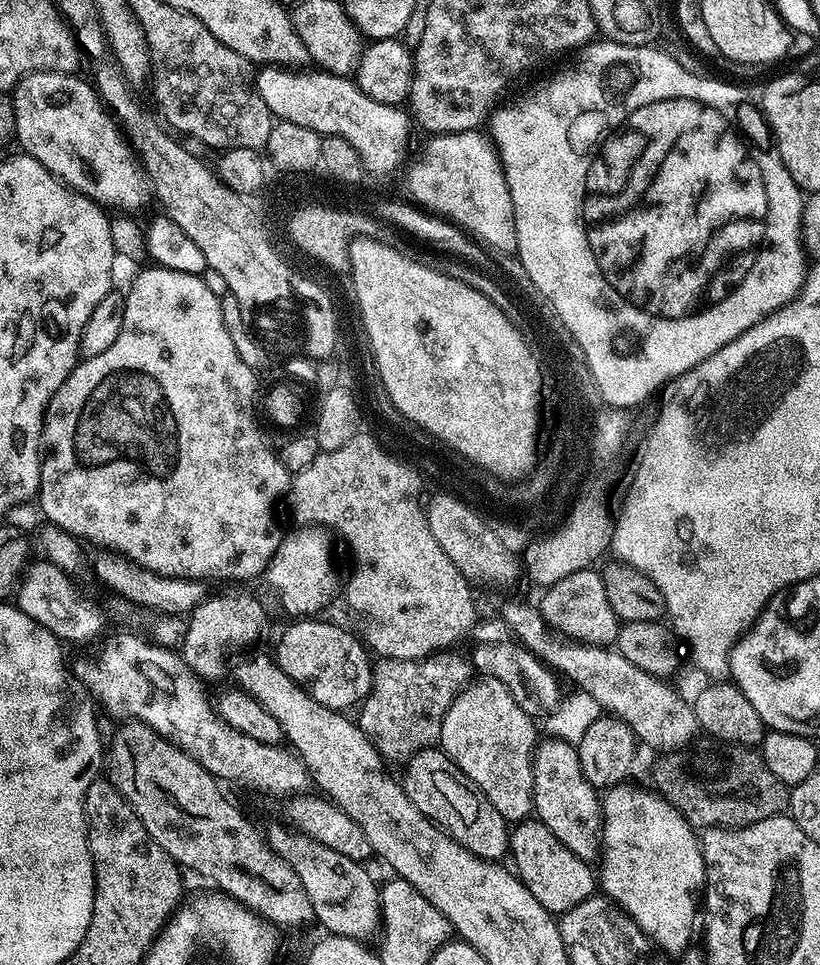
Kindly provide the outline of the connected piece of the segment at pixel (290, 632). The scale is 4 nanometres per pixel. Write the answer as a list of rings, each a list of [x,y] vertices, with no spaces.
[[[302,618],[292,623],[280,636],[274,659],[288,677],[310,688],[313,698],[337,710],[361,703],[371,692],[372,662],[365,645],[346,629],[320,620],[322,618]]]

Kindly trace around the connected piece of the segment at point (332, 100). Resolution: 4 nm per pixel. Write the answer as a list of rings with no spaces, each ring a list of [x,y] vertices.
[[[264,66],[255,73],[258,94],[262,94],[262,102],[266,102],[273,117],[277,121],[292,121],[307,125],[320,136],[346,138],[350,146],[354,146],[354,150],[360,155],[365,169],[394,171],[400,164],[399,156],[404,156],[408,152],[405,109],[394,104],[374,102],[365,96],[351,79],[334,76],[331,72],[323,70],[312,71],[297,74],[287,68]]]

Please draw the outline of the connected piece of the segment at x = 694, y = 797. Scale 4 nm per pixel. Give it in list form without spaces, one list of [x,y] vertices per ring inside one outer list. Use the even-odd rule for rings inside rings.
[[[708,742],[705,748],[695,748],[661,755],[661,760],[652,768],[655,789],[687,818],[693,828],[703,830],[739,821],[736,819],[744,812],[744,804],[740,800],[752,799],[752,808],[760,818],[779,816],[789,807],[789,789],[778,778],[774,778],[774,774],[770,774],[764,757],[756,748],[744,748],[740,744],[723,742]]]

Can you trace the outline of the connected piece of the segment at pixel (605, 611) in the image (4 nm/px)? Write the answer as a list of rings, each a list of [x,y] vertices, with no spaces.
[[[594,568],[582,569],[566,577],[562,582],[562,589],[563,588],[564,592],[556,592],[560,590],[545,591],[541,602],[538,602],[538,607],[541,614],[543,614],[545,622],[557,631],[562,633],[568,632],[569,639],[577,643],[590,644],[596,647],[607,647],[615,643],[616,636],[619,632],[620,621],[608,600],[603,575]]]

